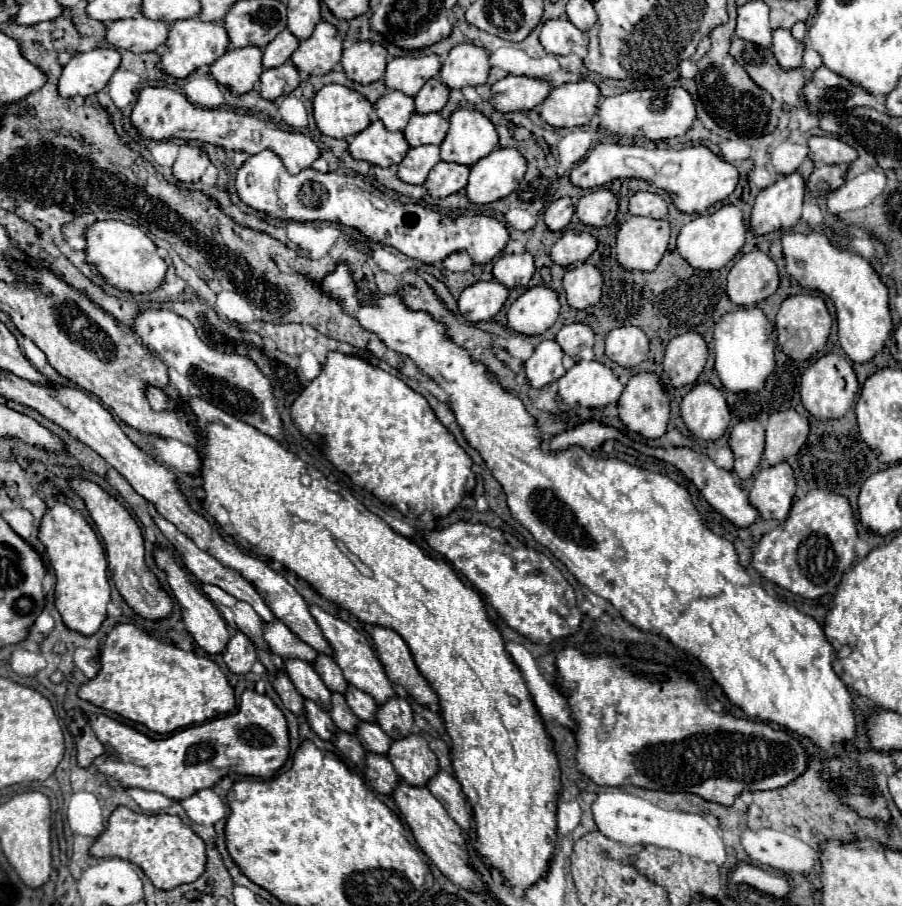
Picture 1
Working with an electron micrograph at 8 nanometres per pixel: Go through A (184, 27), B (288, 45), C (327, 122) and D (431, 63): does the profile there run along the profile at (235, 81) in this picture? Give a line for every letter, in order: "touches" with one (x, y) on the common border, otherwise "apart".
A: touches (220, 56)
B: touches (261, 60)
C: apart
D: apart

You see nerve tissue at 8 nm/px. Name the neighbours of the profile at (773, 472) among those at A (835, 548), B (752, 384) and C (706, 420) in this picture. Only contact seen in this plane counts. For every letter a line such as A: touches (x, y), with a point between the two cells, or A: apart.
A: touches (789, 510)
B: apart
C: apart

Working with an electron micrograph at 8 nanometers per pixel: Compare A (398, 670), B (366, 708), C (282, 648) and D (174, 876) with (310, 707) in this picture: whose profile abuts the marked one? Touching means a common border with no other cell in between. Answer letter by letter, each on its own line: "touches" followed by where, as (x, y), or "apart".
A: apart
B: apart
C: apart
D: apart

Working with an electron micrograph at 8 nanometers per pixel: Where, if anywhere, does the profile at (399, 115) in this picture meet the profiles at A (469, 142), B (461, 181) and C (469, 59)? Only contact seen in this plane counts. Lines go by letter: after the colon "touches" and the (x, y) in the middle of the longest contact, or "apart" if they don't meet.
A: apart
B: apart
C: apart

